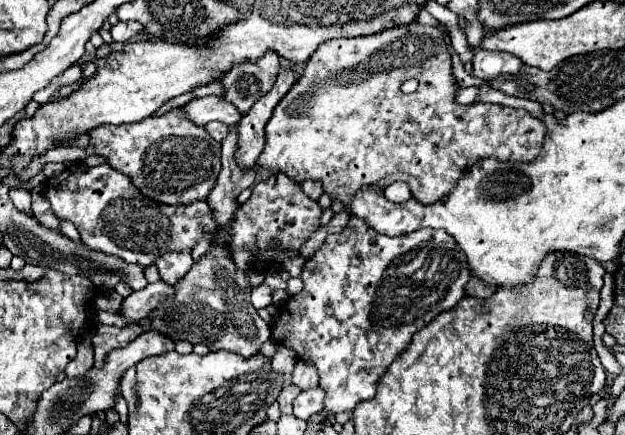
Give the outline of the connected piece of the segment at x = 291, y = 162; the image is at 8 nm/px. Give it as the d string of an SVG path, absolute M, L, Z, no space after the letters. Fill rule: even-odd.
M411 22L407 26L387 28L387 32L377 32L375 36L337 38L337 40L329 40L323 46L319 46L315 50L315 54L309 58L307 68L303 70L301 78L291 86L287 96L283 96L283 100L275 106L275 112L265 126L267 144L265 144L263 154L257 160L257 166L271 170L271 172L283 172L291 180L295 180L297 184L303 184L307 180L319 180L319 182L323 182L325 194L329 194L333 200L339 200L345 206L345 210L349 210L355 192L359 192L359 188L365 188L365 186L377 186L377 188L385 190L389 184L401 180L401 182L409 184L413 198L427 206L427 204L435 204L443 196L447 196L447 192L451 192L455 188L455 184L467 174L467 170L483 158L497 158L497 160L503 160L503 162L533 162L541 152L541 144L543 144L543 136L545 136L545 124L541 120L533 118L531 114L523 112L523 110L503 108L503 106L497 106L497 104L471 104L471 106L459 104L455 100L455 96L461 90L461 86L457 84L457 80L453 76L451 54L449 54L447 44L445 44L447 36L449 36L449 30L443 24L423 26L419 22ZM411 78L415 78L419 82L419 88L415 90L415 94L403 94L401 84L405 80L411 80Z

